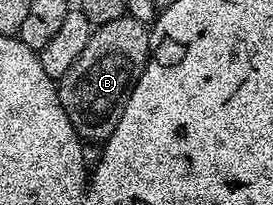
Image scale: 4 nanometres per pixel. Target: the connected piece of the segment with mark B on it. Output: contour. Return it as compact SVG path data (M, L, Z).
M128 16L97 26L80 59L57 82L60 103L83 142L104 143L120 127L120 115L150 61L150 34L147 26Z

